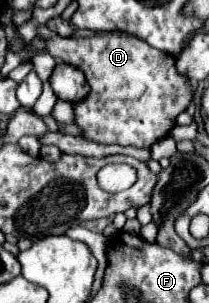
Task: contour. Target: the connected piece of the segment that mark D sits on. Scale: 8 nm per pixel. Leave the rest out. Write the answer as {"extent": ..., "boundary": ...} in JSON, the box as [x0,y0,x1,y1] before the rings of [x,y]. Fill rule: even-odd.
{"extent":[38,26,192,148],"boundary":[[[40,26],[38,36],[46,38],[48,52],[58,62],[68,62],[82,70],[92,88],[88,98],[74,106],[76,124],[84,130],[84,138],[88,140],[150,148],[170,134],[176,116],[190,104],[192,86],[176,72],[176,60],[138,38],[106,34],[74,40],[62,38],[46,26]]]}

